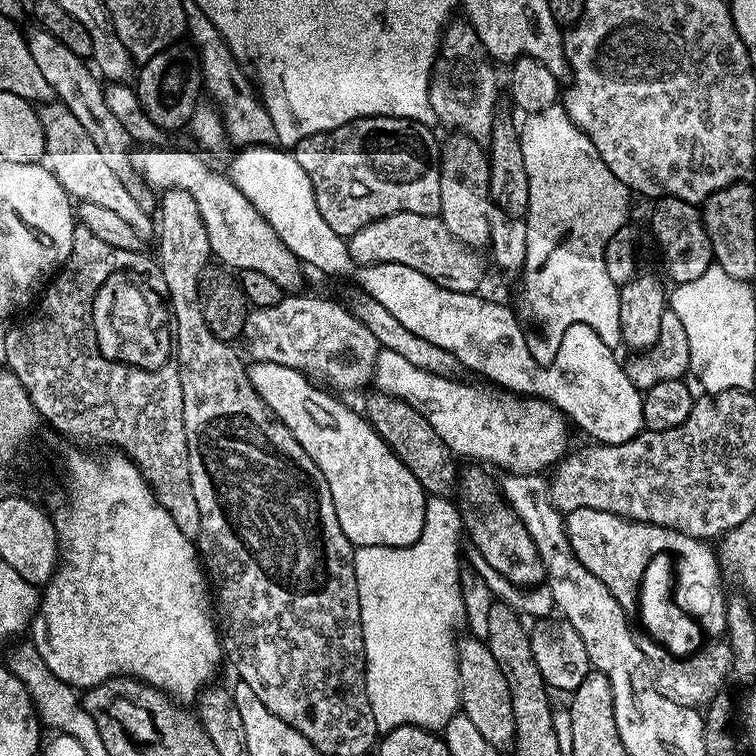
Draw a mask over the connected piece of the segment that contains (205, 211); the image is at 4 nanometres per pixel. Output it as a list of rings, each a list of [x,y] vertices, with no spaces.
[[[172,146],[145,147],[134,156],[140,176],[153,189],[167,190],[169,188],[184,188],[190,198],[198,206],[198,214],[206,226],[206,234],[210,238],[213,257],[221,265],[232,270],[259,270],[262,274],[274,278],[278,286],[285,290],[296,290],[300,284],[300,260],[274,234],[270,222],[250,206],[250,202],[232,184],[227,175],[219,176],[210,165],[199,160],[192,152],[175,152]]]

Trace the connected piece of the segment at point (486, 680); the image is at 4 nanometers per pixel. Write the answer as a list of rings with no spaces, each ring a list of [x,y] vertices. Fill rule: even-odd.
[[[471,634],[465,637],[458,644],[462,715],[474,722],[474,727],[482,734],[482,738],[486,738],[486,742],[490,742],[490,746],[501,750],[511,749],[516,738],[516,723],[510,686],[498,662],[494,662],[494,654],[490,654],[487,643]]]

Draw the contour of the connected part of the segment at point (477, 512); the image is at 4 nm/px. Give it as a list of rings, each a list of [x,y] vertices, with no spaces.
[[[468,466],[459,473],[458,492],[464,495],[458,507],[466,529],[466,536],[472,539],[474,547],[480,551],[480,560],[493,567],[502,577],[519,588],[529,589],[535,585],[543,585],[546,580],[544,563],[538,554],[538,546],[534,546],[534,538],[530,538],[530,530],[522,526],[522,518],[514,514],[514,510],[504,501],[503,495],[492,485],[488,477],[489,469],[484,466]]]

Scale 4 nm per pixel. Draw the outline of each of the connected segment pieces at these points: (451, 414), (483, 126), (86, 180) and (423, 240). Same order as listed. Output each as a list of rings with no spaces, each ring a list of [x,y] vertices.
[[[381,348],[377,354],[372,380],[381,392],[397,396],[414,406],[434,426],[434,434],[446,442],[457,457],[469,456],[469,461],[497,464],[512,474],[540,474],[564,459],[568,448],[569,421],[554,405],[539,398],[521,398],[516,394],[495,396],[487,387],[467,384],[452,376],[430,374],[418,370],[394,350]]]
[[[453,19],[445,27],[436,61],[432,63],[432,77],[428,83],[430,106],[437,121],[452,128],[453,133],[468,136],[471,140],[486,142],[492,137],[492,127],[498,115],[496,109],[496,68],[486,46],[467,19]]]
[[[48,102],[39,109],[39,114],[44,131],[46,163],[58,178],[60,185],[68,191],[69,196],[80,202],[94,203],[114,210],[141,238],[147,238],[151,232],[153,235],[154,220],[151,220],[153,217],[138,206],[138,202],[131,197],[126,186],[119,180],[118,174],[110,170],[106,158],[102,158],[102,150],[94,146],[90,134],[86,134],[82,122],[74,118],[72,111],[65,104]]]
[[[409,212],[390,214],[386,218],[362,226],[362,230],[347,237],[347,242],[357,265],[398,262],[402,266],[418,270],[418,274],[426,274],[426,278],[438,282],[438,286],[446,290],[476,292],[480,279],[484,276],[484,260],[480,257],[481,253],[454,238],[454,234],[446,230],[439,216]]]

